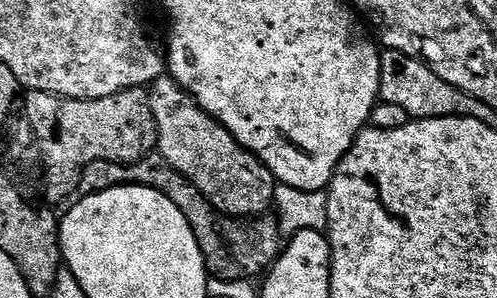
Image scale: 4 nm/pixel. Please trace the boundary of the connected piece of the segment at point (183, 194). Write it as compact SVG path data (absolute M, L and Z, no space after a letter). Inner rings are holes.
M159 153L146 155L137 163L130 164L90 161L90 165L86 165L86 169L80 172L78 191L81 196L97 195L106 189L129 185L153 187L170 197L178 209L182 209L182 217L186 217L186 221L190 221L190 229L194 229L194 237L202 249L204 264L212 279L255 280L255 275L263 276L282 254L282 234L275 218L253 217L242 220L216 211L214 205L206 201L204 194L189 179L182 177L178 169L171 167Z

